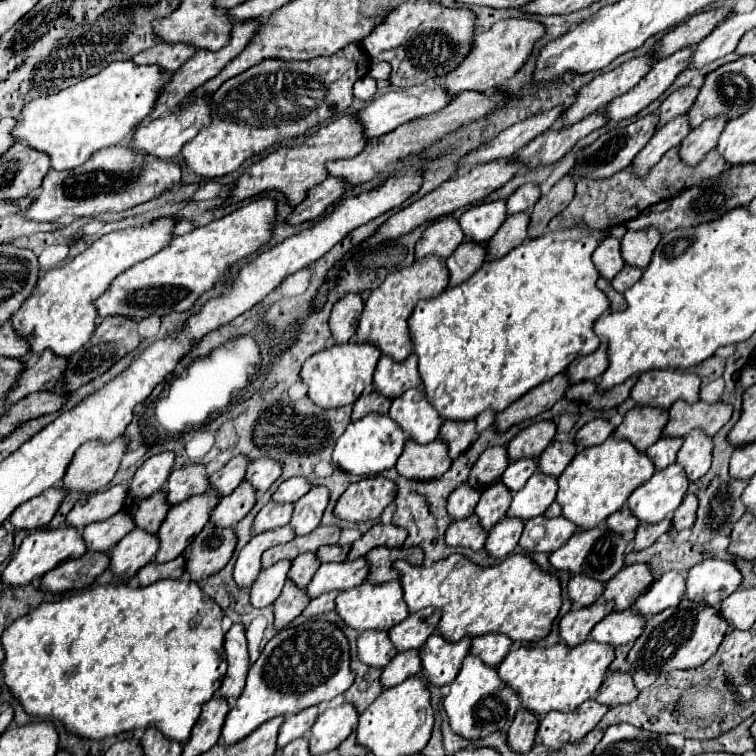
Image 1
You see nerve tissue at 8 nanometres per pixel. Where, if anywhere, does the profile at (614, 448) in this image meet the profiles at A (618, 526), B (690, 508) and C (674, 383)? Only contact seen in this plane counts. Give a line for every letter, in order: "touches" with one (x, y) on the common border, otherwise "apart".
A: touches (614, 512)
B: apart
C: apart

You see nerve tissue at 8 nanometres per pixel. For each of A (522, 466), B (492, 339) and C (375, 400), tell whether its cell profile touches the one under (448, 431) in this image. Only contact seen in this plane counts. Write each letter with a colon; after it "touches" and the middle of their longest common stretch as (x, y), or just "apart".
A: apart
B: touches (459, 421)
C: apart

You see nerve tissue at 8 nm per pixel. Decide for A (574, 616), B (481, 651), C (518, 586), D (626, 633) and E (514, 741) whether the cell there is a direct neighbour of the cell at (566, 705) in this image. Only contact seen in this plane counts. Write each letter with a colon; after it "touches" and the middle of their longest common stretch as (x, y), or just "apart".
A: touches (573, 647)
B: touches (505, 657)
C: touches (525, 644)
D: touches (602, 643)
E: touches (530, 712)

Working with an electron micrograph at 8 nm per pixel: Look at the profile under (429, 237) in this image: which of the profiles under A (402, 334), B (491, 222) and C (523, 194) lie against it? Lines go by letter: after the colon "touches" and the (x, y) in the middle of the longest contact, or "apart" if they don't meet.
A: touches (431, 256)
B: touches (461, 229)
C: apart

